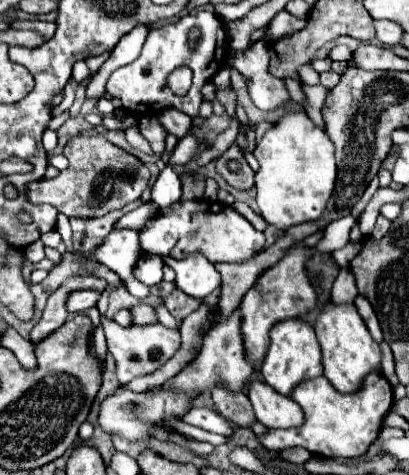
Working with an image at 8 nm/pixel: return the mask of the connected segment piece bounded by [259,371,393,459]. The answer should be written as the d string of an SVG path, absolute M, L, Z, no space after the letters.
M373 371L365 379L363 387L351 395L339 393L325 377L315 377L295 387L291 399L295 399L303 407L305 425L301 429L269 429L269 433L265 437L259 437L259 441L271 451L301 445L313 455L351 459L367 453L371 443L377 439L383 427L383 417L387 415L387 411L391 411L393 405L393 387L381 371Z

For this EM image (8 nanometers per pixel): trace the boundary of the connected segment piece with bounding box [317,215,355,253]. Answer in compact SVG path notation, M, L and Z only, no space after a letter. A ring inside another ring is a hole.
M347 215L347 217L333 221L331 225L327 225L323 239L317 243L317 249L333 253L333 251L345 247L349 243L349 231L351 231L353 223L355 223L355 217Z

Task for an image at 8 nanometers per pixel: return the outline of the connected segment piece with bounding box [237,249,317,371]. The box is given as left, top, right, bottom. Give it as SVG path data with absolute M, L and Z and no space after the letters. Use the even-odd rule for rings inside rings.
M303 249L287 251L285 257L275 263L275 267L269 267L265 273L261 273L261 277L243 295L243 301L237 307L237 311L241 313L241 333L243 333L245 355L255 371L259 371L259 365L263 363L263 357L267 353L271 327L283 319L303 317L317 303L317 293L305 275L305 259L307 259L307 251Z

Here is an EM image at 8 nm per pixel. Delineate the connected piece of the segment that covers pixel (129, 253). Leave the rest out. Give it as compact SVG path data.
M131 229L123 231L111 231L99 251L89 251L97 261L107 265L111 271L115 271L126 289L133 296L147 296L150 289L132 274L133 267L138 258L143 255L143 249L139 245L139 233Z

